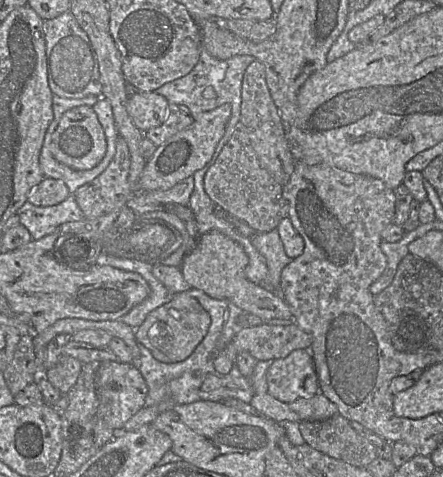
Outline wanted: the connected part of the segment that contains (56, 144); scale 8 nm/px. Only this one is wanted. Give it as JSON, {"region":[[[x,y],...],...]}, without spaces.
{"region":[[[82,105],[66,111],[52,135],[52,152],[62,164],[76,170],[89,170],[104,157],[107,141],[104,130],[92,107]]]}

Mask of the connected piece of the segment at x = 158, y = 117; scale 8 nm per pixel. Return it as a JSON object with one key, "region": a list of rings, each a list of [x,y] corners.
{"region":[[[138,91],[128,100],[128,114],[142,132],[160,126],[168,111],[168,100],[155,91]]]}

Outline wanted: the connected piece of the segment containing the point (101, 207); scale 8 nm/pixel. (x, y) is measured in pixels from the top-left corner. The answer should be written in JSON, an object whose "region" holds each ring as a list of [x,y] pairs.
{"region":[[[122,137],[116,140],[116,152],[98,177],[79,187],[74,194],[85,219],[118,211],[134,194],[129,182],[130,153]]]}

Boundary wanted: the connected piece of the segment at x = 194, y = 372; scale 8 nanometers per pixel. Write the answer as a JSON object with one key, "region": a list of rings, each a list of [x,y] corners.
{"region":[[[198,289],[188,290],[188,295],[195,298],[209,313],[211,318],[209,330],[194,352],[185,360],[176,363],[156,360],[148,349],[137,342],[140,356],[139,359],[134,359],[132,364],[140,371],[148,386],[144,407],[157,406],[161,414],[176,404],[198,401],[223,402],[227,399],[237,399],[250,404],[255,393],[267,393],[266,372],[272,360],[258,361],[249,377],[244,377],[240,373],[237,364],[234,364],[230,373],[225,375],[218,373],[214,368],[214,360],[242,329],[237,319],[244,311],[227,299],[214,299]]]}

